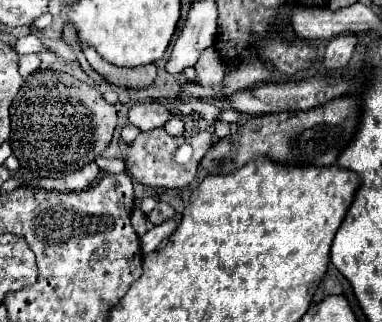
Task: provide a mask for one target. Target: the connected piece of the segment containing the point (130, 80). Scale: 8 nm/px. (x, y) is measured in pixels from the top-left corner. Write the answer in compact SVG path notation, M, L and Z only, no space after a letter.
M92 48L84 50L84 56L88 60L88 64L104 74L112 84L116 84L122 90L142 90L148 88L152 84L152 78L156 76L156 68L152 64L146 66L136 66L136 68L120 68L120 66L112 66L108 62L102 62L98 52L94 52Z

